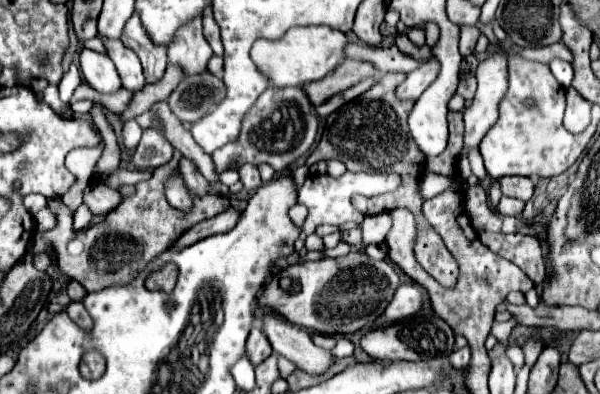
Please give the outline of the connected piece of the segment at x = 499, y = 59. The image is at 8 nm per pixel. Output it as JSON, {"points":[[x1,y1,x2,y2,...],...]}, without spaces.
{"points":[[502,49,490,53,484,61,480,61,478,71,478,89,472,101,472,107,464,111,464,145,472,149,480,145,486,131,498,119,498,103,506,95,508,89,508,67,506,67,506,53]]}

